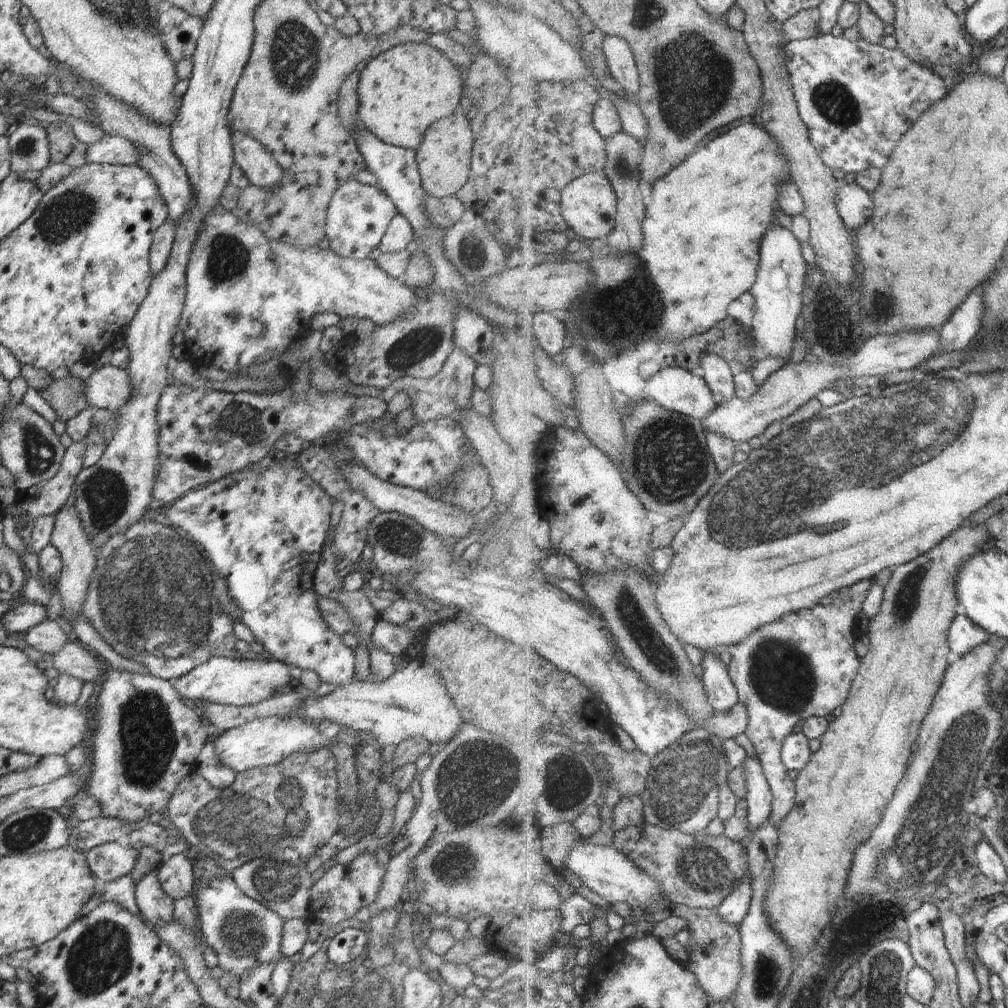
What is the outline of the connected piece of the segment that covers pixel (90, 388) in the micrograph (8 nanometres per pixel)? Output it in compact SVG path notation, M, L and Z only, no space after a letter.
M110 364L95 370L84 382L86 398L95 409L118 412L133 393L129 372Z

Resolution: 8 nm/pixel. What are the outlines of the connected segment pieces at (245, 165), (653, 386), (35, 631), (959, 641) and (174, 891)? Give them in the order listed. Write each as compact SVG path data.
M231 132L234 146L234 162L254 186L276 188L287 181L284 168L276 162L272 152L264 148L252 136L246 136L242 132Z
M668 367L664 368L662 372L658 372L654 378L651 378L648 386L642 392L642 400L656 400L658 404L662 404L666 410L678 412L679 414L686 414L690 418L699 419L706 422L708 416L717 410L718 400L714 396L714 392L710 389L708 382L704 377L696 376L684 367Z
M44 620L19 636L26 641L27 645L43 653L46 659L56 654L72 639L72 635L62 622L52 620Z
M963 611L957 616L950 628L950 651L964 658L974 652L978 646L990 642L991 634L982 626L979 626L975 620L969 618Z
M176 854L158 867L160 886L173 900L192 895L196 888L198 872L185 854Z

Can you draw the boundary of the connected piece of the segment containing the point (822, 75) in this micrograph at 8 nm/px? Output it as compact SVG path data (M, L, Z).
M834 34L799 39L788 44L786 57L812 143L827 166L848 174L888 166L906 132L952 88L932 67L918 64L906 52L870 44L863 37L856 42Z

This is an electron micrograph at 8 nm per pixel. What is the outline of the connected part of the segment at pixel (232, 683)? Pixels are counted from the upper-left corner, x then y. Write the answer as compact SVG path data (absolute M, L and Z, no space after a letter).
M227 657L210 658L172 683L181 698L193 700L197 704L210 702L242 707L268 700L270 696L296 684L290 676L288 665L278 660L240 660Z

